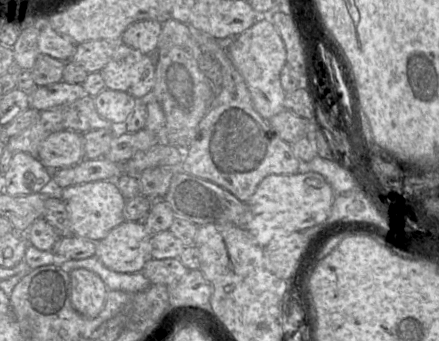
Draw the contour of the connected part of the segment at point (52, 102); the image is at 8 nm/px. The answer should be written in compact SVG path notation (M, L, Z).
M62 80L45 86L36 86L29 92L29 106L41 112L55 106L72 103L85 95L87 94L83 84Z

